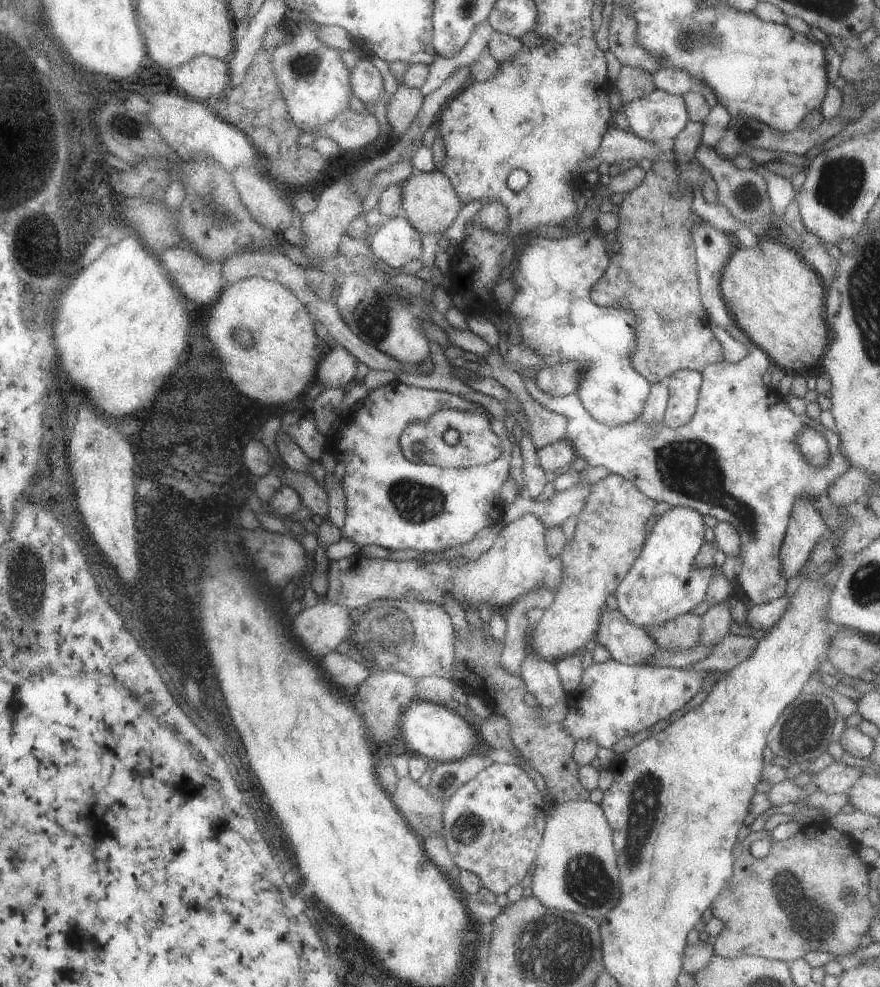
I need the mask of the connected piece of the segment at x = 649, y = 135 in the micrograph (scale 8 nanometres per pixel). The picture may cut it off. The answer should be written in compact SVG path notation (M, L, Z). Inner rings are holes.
M654 89L642 98L623 103L628 130L642 140L656 143L657 140L674 138L688 124L689 116L683 96L671 95L669 92Z

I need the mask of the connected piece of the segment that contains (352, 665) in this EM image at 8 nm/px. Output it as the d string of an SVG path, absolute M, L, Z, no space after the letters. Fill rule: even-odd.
M337 651L329 652L319 660L320 668L327 680L334 686L348 687L350 689L364 682L371 669L365 664L352 660L349 656L342 656Z

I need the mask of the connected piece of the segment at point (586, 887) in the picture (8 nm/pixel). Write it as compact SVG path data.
M589 798L553 804L550 809L533 862L532 894L546 908L586 915L602 923L620 900L612 829L601 806Z

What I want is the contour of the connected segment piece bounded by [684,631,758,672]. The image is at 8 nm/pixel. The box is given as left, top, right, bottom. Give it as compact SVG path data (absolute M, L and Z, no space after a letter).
M729 631L704 660L684 666L684 669L712 672L729 671L746 660L754 652L756 646L758 646L758 640L754 637L735 635Z

